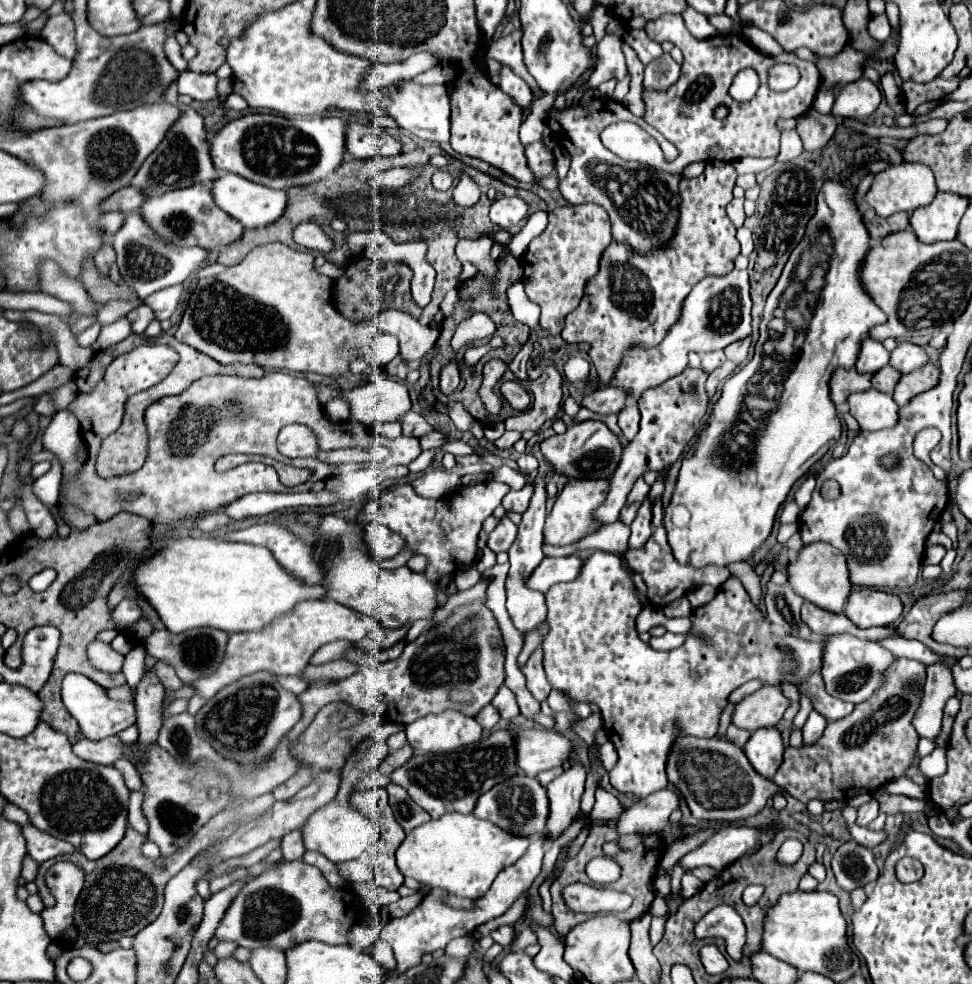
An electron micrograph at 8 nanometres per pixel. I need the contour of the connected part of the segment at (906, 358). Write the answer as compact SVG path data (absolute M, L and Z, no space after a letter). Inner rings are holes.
M908 342L898 344L890 356L890 366L896 368L900 374L908 374L916 368L922 368L928 362L930 362L930 358L924 352L924 348L916 346L916 344L908 344Z

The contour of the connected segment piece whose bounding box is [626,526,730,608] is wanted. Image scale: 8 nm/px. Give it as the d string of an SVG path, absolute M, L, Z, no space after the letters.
M664 526L656 528L654 534L650 536L650 540L646 542L644 548L640 550L628 550L626 554L626 560L628 560L628 566L632 566L636 572L642 574L642 580L648 588L648 600L650 604L658 606L658 608L664 608L668 606L670 602L682 598L692 586L702 586L702 584L712 584L712 586L722 586L728 578L730 578L730 572L728 568L714 568L714 566L708 566L708 568L692 568L692 566L680 566L676 562L676 558L672 556L672 550L670 550L670 544L666 540L666 530Z

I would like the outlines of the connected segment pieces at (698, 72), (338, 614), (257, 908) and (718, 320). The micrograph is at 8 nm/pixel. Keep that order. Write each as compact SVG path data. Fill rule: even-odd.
M680 14L660 16L658 20L646 22L644 28L652 40L656 42L670 40L684 54L682 76L668 92L660 92L660 94L644 92L644 102L646 102L644 120L650 126L654 126L658 132L662 132L664 138L668 138L680 152L676 158L676 166L666 168L666 172L682 172L688 164L700 162L700 160L732 162L732 160L740 160L746 156L752 156L752 158L778 156L780 130L776 128L776 120L780 116L790 118L790 116L804 114L812 106L816 92L822 84L820 70L814 62L800 60L792 54L788 54L788 56L782 54L776 58L764 56L736 34L698 40L688 32ZM782 62L798 66L800 82L794 88L790 88L788 92L772 92L768 88L768 70L770 70L770 66L782 64ZM742 68L756 68L756 72L760 74L760 88L750 102L736 102L728 94L732 78ZM718 104L728 106L730 114L726 120L714 118L714 108Z
M310 600L300 602L296 610L288 616L276 618L268 628L260 632L242 632L242 634L230 634L226 656L218 670L210 676L204 676L192 686L196 688L196 694L202 698L212 698L222 686L228 686L242 676L254 674L254 672L274 672L276 676L296 676L306 668L306 662L310 656L324 644L334 640L348 640L354 648L364 650L368 654L378 654L394 644L398 644L406 636L408 628L388 630L370 620L370 616L362 616L334 600Z
M282 862L244 884L240 894L226 910L216 930L218 940L232 940L244 948L276 946L288 950L306 940L326 944L350 944L348 930L356 920L356 904L346 890L332 888L316 866L298 862Z
M732 270L728 276L708 276L696 284L696 288L688 294L682 306L682 316L678 324L670 328L666 338L656 348L640 348L634 346L626 352L620 368L616 370L610 386L620 386L628 390L634 398L648 388L654 388L668 378L680 374L688 366L690 352L712 352L722 350L732 342L738 342L752 334L752 300L750 300L750 284L746 270Z

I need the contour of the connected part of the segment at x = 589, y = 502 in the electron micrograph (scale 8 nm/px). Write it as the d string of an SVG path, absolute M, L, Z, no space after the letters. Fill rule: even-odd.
M586 478L586 480L566 480L562 492L556 496L556 502L552 506L552 512L546 518L546 526L544 526L544 540L548 544L560 546L560 544L574 544L582 538L586 538L588 534L596 532L602 524L596 520L594 512L604 504L606 500L606 492L608 492L608 478Z

